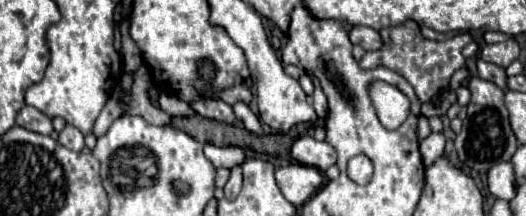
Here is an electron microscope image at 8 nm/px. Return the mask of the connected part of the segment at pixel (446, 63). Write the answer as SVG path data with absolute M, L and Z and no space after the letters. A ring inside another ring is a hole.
M413 25L413 27L389 27L389 29L383 29L381 31L383 35L383 49L379 51L367 51L365 57L361 59L361 69L375 69L375 67L387 67L387 69L393 69L395 73L399 73L401 77L405 77L417 97L421 101L431 101L439 91L443 91L447 85L449 85L449 79L451 75L461 69L465 65L465 57L461 55L463 47L467 43L471 43L471 35L469 33L461 33L461 35L455 35L447 41L431 41L431 39L425 39L419 31L419 25ZM407 33L411 33L411 39L407 37Z

